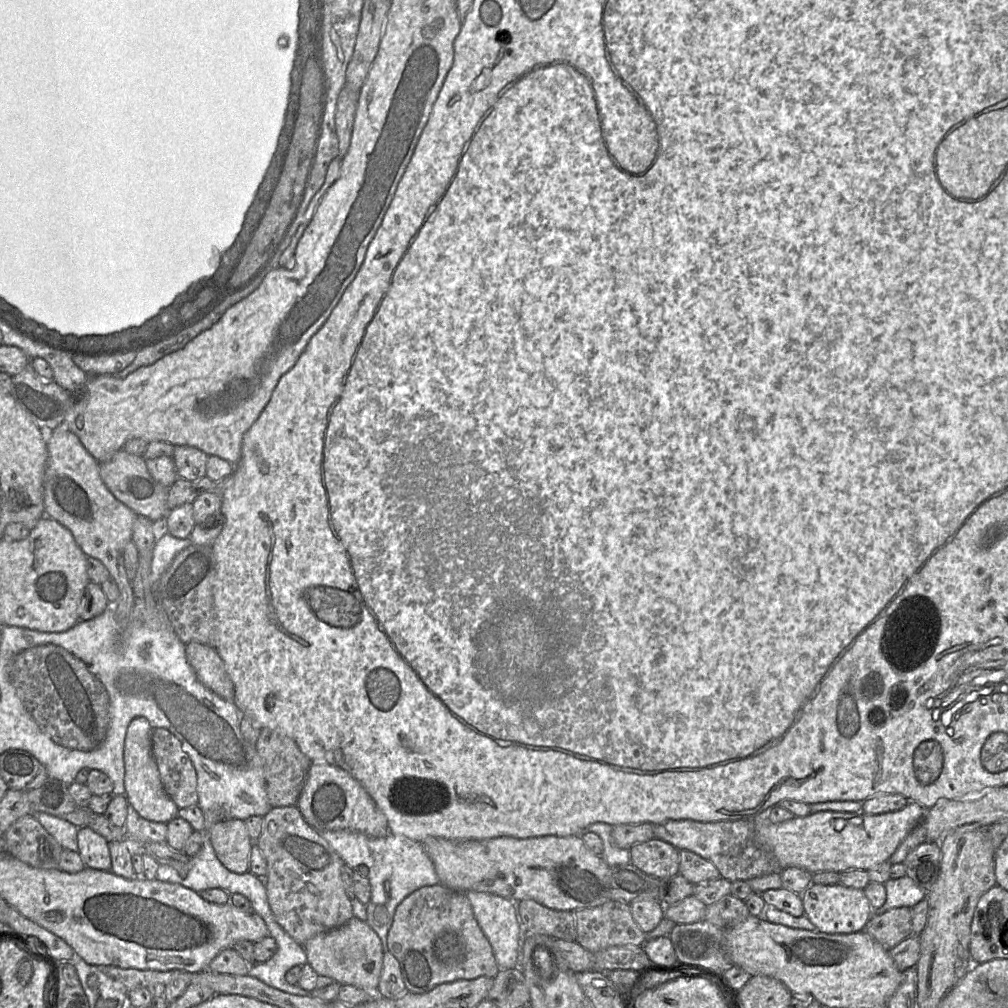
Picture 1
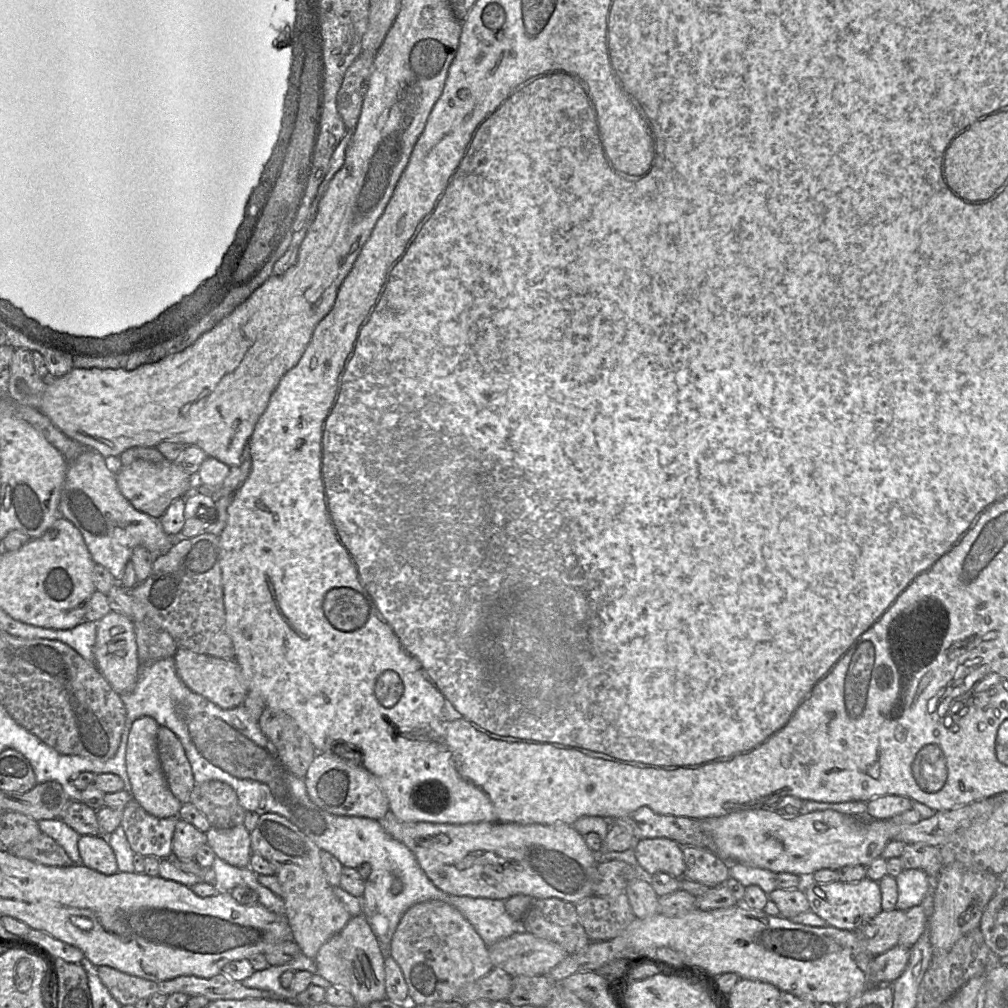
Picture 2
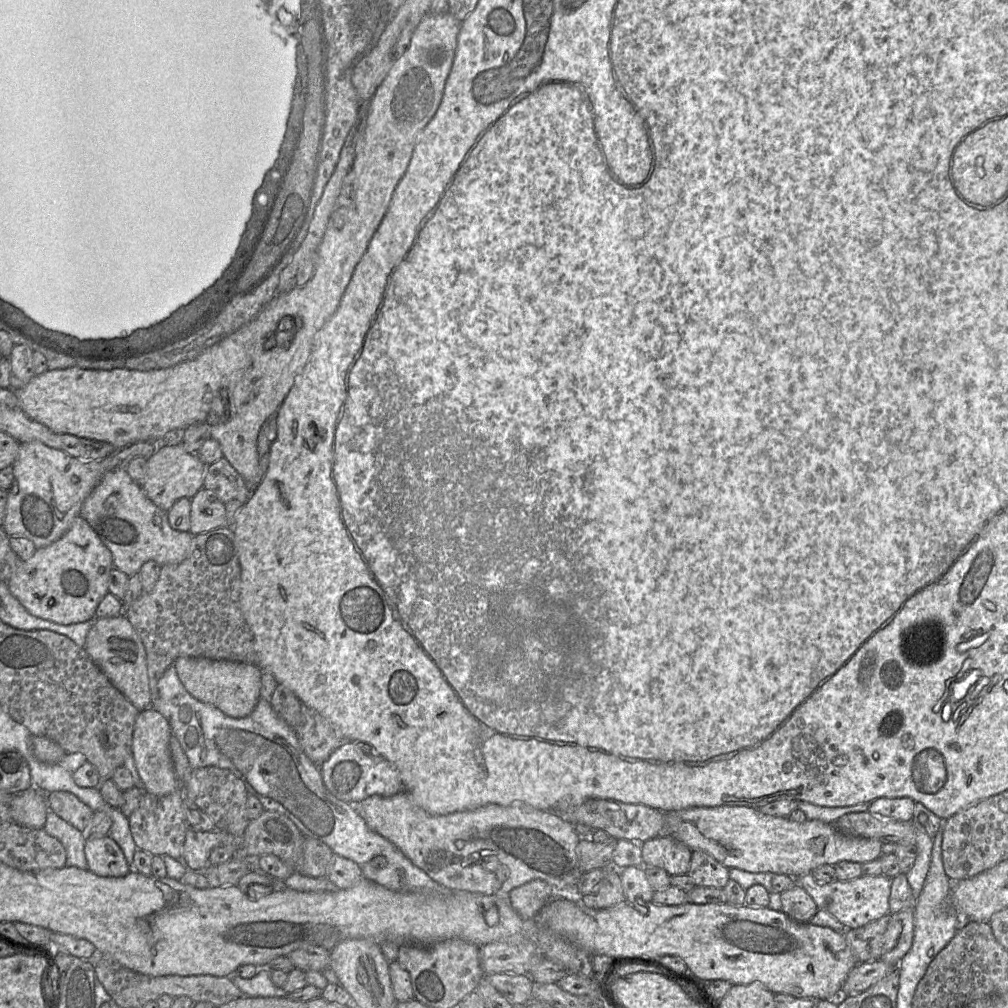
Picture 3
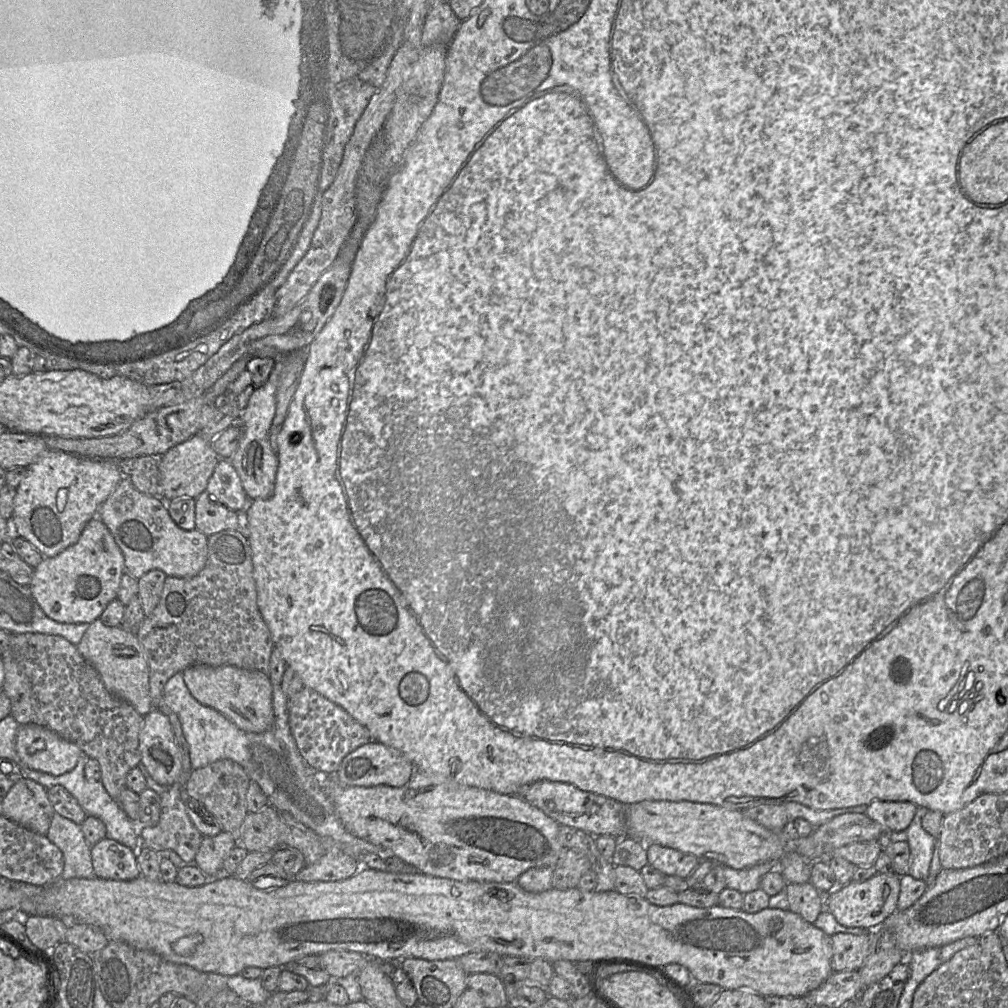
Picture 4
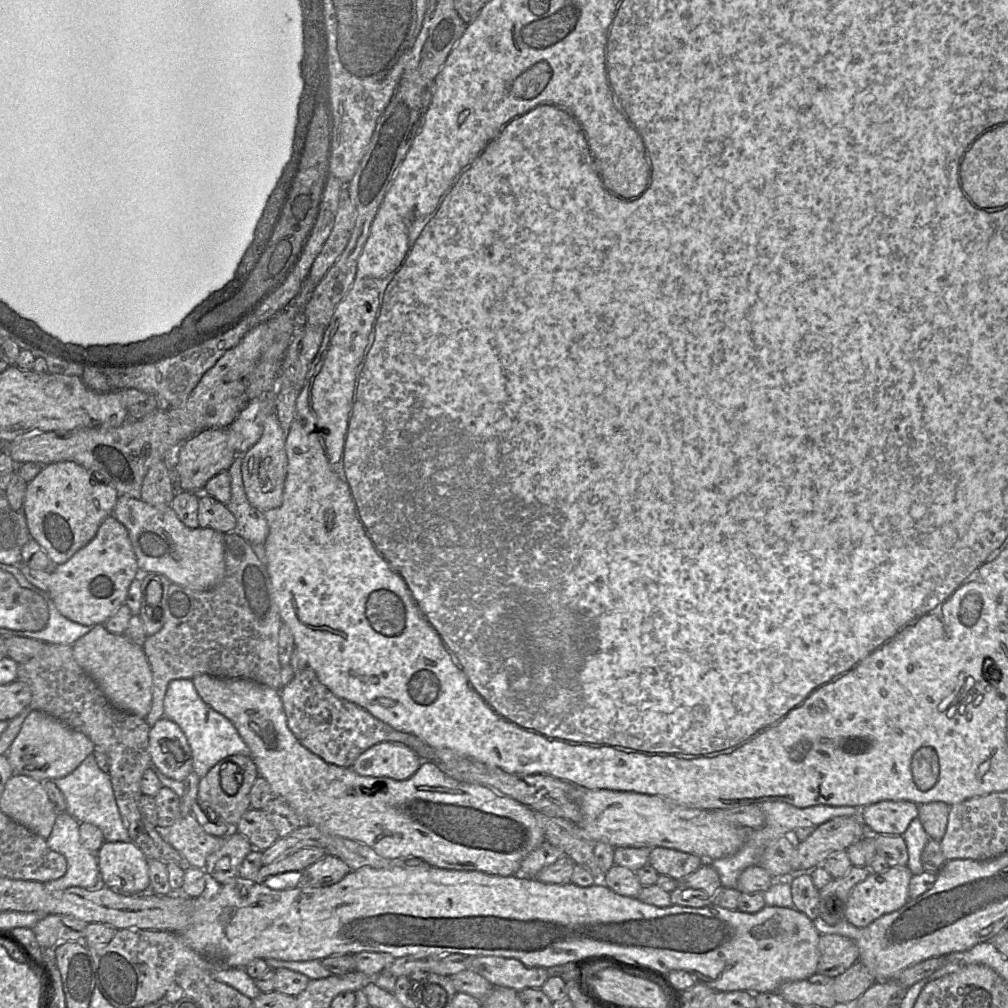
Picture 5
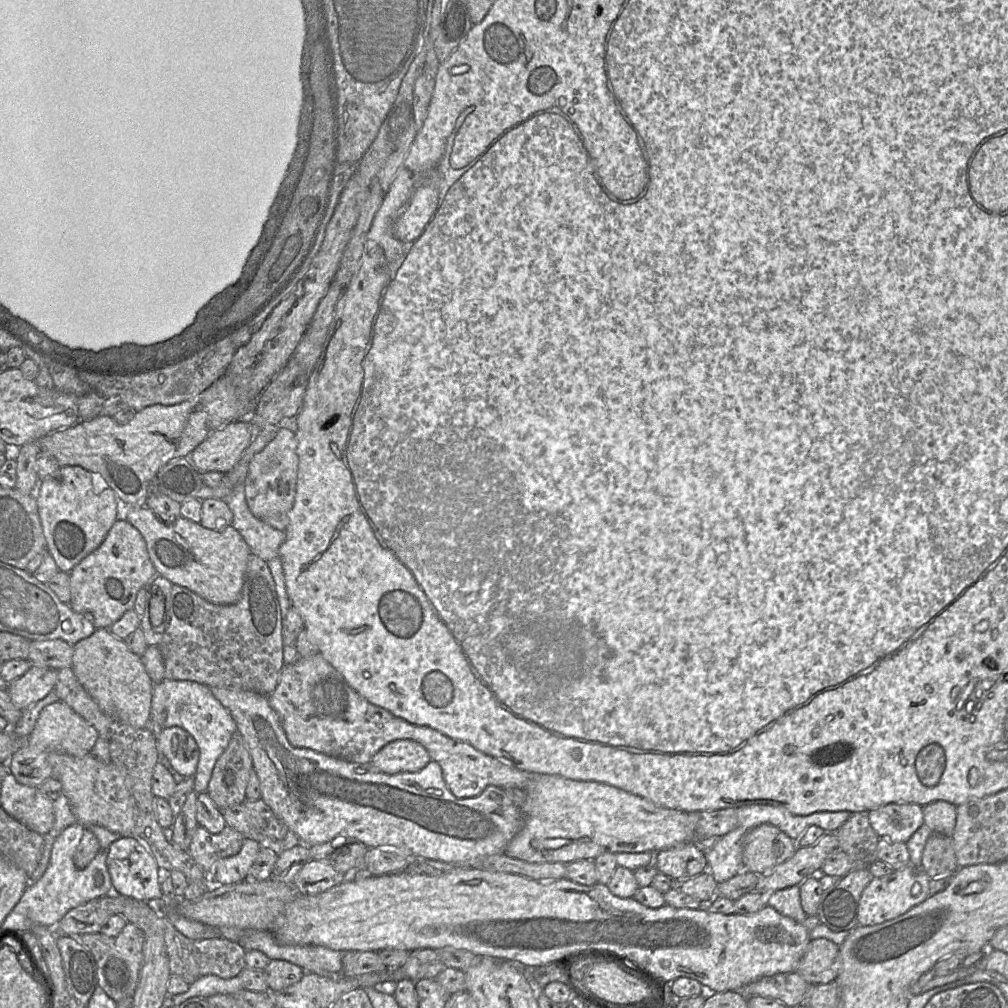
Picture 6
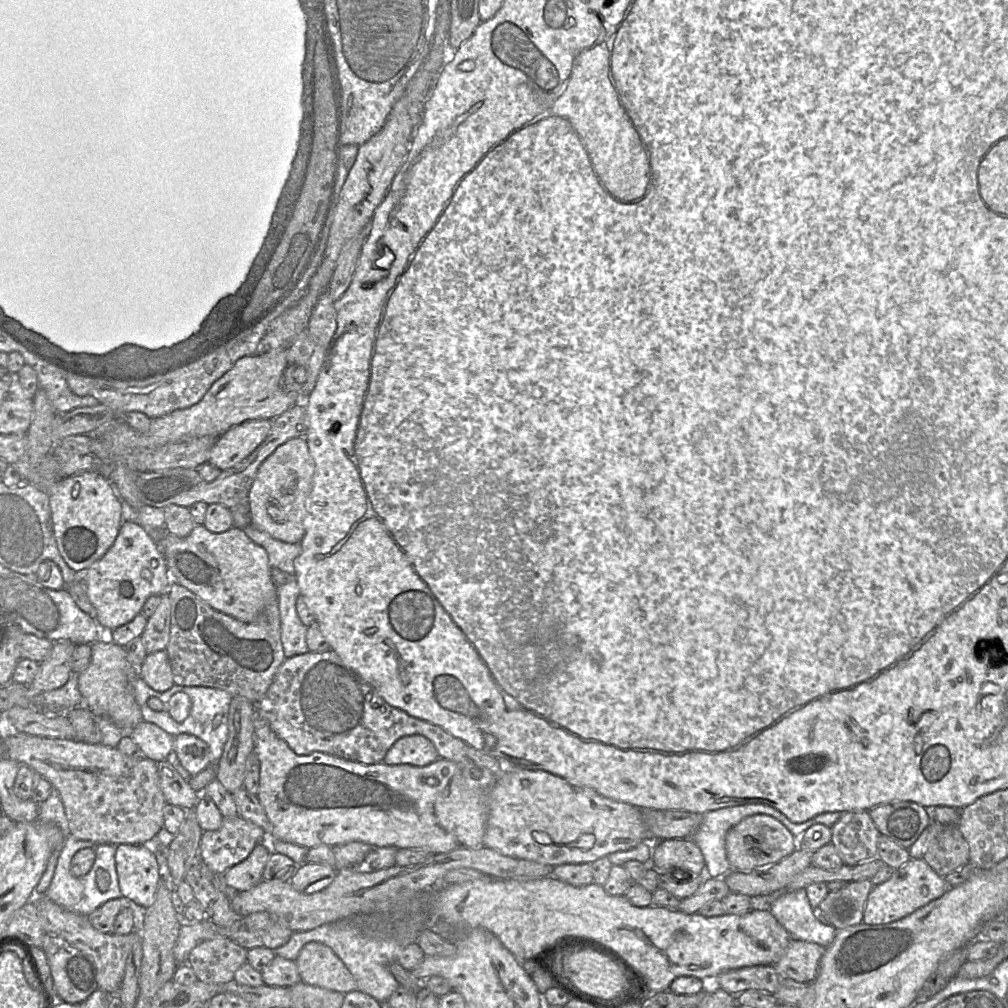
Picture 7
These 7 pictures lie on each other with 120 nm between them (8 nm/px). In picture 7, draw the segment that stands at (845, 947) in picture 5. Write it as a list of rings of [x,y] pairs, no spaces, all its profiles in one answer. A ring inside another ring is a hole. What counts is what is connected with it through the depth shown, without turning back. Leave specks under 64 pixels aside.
[[[792,939],[785,954],[773,967],[782,978],[811,983],[817,976],[825,949],[814,942]]]

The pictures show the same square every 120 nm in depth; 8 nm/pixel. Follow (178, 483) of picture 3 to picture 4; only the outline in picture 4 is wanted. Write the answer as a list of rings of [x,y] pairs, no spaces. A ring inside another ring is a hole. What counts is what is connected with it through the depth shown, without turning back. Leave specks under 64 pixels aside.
[[[198,434],[170,448],[159,457],[161,498],[170,501],[182,497],[198,497],[206,490],[209,478],[220,459],[212,448],[211,442]]]

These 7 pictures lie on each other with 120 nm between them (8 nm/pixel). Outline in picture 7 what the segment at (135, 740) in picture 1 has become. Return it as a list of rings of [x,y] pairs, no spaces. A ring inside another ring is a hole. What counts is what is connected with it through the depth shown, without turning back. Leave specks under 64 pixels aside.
[[[179,734],[174,738],[173,751],[181,765],[195,776],[211,765],[208,745],[191,734]]]

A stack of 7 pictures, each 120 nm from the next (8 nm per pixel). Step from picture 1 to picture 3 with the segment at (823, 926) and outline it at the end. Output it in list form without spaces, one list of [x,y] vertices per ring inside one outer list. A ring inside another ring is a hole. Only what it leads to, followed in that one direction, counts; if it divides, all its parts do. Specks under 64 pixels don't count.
[[[809,873],[796,880],[797,884],[815,901],[818,910],[825,910],[831,914],[846,929],[860,928],[889,913],[891,878],[883,874],[878,876],[861,875],[849,881],[839,881],[836,879],[830,883],[821,883]]]

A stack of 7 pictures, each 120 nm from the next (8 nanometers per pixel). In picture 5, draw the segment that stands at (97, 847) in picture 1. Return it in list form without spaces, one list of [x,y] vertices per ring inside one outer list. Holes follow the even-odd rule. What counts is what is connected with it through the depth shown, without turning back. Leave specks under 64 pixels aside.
[[[104,842],[97,851],[100,879],[122,894],[150,892],[147,858],[133,842]]]

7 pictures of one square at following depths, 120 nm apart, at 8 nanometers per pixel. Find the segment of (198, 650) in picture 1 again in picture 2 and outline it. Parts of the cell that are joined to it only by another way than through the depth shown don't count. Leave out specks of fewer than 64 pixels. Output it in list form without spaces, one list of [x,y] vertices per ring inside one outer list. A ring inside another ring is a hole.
[[[178,648],[174,661],[177,676],[191,691],[223,709],[231,709],[243,704],[248,693],[247,681],[235,659],[227,660]]]

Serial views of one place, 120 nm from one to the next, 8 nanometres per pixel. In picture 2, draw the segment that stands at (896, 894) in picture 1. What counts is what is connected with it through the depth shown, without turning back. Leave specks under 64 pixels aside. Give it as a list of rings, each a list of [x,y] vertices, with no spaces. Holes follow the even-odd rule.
[[[903,870],[895,879],[898,888],[896,908],[899,910],[907,911],[920,905],[925,896],[933,892],[933,881],[923,870]]]

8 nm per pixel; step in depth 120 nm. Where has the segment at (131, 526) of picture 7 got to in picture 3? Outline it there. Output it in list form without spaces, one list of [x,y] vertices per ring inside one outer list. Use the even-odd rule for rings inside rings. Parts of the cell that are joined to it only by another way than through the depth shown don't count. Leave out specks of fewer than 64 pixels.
[[[77,516],[62,537],[36,548],[31,558],[22,561],[7,585],[30,614],[63,625],[82,623],[96,618],[96,608],[109,592],[109,575],[113,568],[110,550],[89,523]]]

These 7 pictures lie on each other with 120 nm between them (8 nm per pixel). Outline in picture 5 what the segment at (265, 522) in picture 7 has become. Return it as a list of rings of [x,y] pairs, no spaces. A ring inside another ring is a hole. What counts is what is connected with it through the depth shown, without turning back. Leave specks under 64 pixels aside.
[[[275,412],[265,420],[263,433],[258,442],[243,454],[242,481],[249,502],[265,512],[281,505],[287,474],[286,438]]]

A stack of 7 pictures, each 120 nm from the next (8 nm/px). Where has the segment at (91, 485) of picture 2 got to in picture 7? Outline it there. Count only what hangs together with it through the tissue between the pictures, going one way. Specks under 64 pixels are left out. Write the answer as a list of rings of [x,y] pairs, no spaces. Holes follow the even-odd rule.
[[[195,525],[187,537],[181,538],[168,533],[156,543],[164,556],[168,576],[171,576],[173,583],[186,587],[212,608],[242,622],[254,621],[268,602],[278,598],[267,552],[253,542],[242,529],[232,527],[225,532],[214,533],[204,525]]]

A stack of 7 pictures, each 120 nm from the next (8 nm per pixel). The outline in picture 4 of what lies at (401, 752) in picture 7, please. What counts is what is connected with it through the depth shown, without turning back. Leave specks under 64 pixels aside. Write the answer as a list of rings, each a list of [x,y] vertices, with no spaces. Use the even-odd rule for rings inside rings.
[[[372,741],[348,754],[334,774],[336,780],[347,787],[389,786],[400,788],[406,785],[415,771],[414,765],[398,750]]]

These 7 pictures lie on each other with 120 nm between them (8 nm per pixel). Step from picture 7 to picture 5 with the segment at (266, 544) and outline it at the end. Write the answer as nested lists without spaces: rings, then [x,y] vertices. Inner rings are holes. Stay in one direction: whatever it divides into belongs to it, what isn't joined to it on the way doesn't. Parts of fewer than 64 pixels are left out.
[[[237,454],[228,470],[231,477],[231,499],[226,506],[234,515],[236,526],[227,533],[240,535],[250,545],[264,544],[269,527],[263,513],[252,506],[246,496],[241,474],[242,458],[243,454]]]

